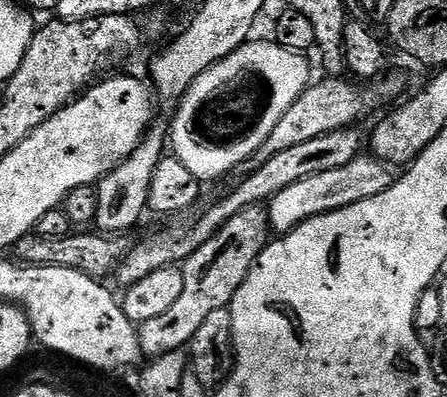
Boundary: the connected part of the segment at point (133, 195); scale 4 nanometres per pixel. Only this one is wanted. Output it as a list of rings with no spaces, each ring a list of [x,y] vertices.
[[[152,128],[147,131],[138,148],[129,155],[124,162],[111,173],[106,174],[97,183],[99,203],[94,225],[100,231],[111,236],[119,236],[123,230],[131,230],[139,222],[139,217],[147,210],[147,197],[149,196],[149,184],[153,180],[153,172],[157,164],[165,156],[165,134]]]

